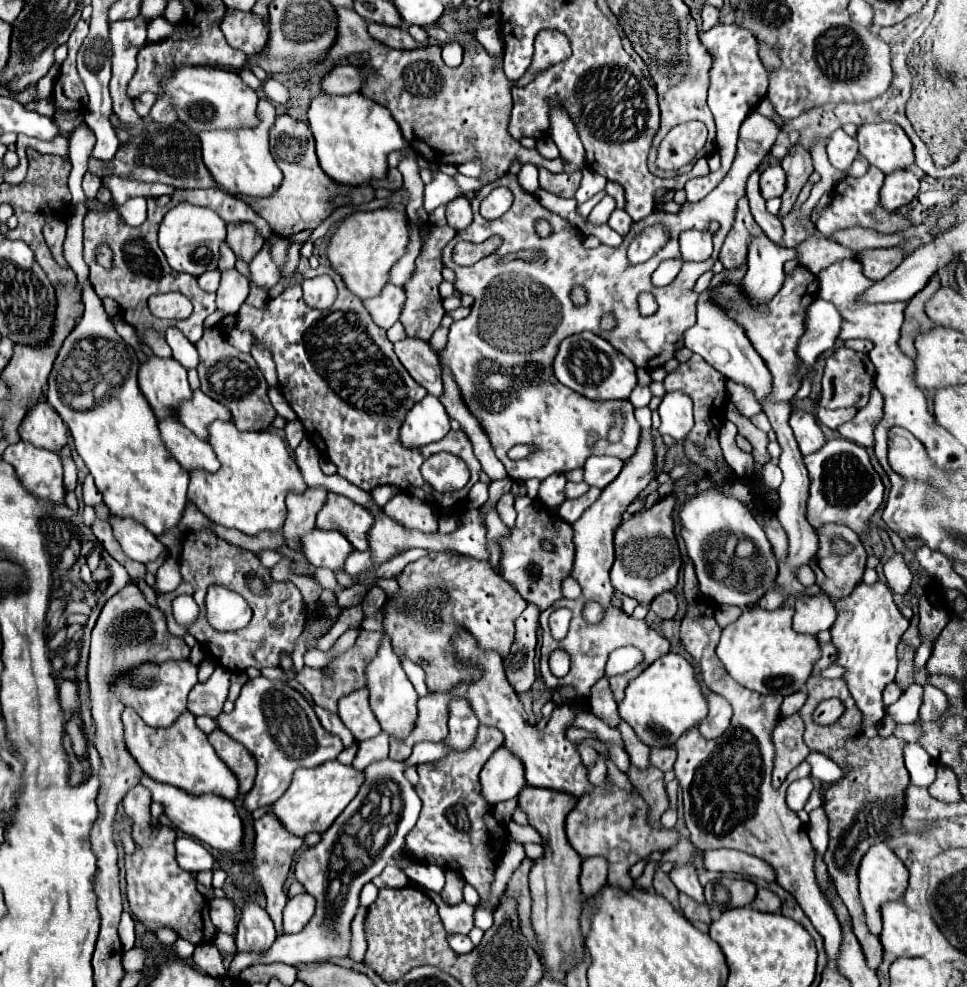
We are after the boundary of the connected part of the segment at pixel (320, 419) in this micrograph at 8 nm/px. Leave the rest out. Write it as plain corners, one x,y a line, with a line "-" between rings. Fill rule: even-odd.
299,258
295,276
313,278
319,274
329,274
337,284
339,296
331,308
309,308
303,302
301,286
295,284
287,286
275,300
269,300
267,310
241,306
237,326
251,330
255,340
273,352
283,398
295,410
317,450
321,450
323,456
327,454
327,458
337,466
339,476
365,492
371,492
381,484
393,484
407,494
419,496
427,504
435,504
437,510
443,510
443,506
459,510
465,504
471,486
479,480
481,470
471,440
465,432
451,429
443,440
429,446
417,450
401,446
399,428
405,412
427,392
397,360
385,330
371,320
363,302
347,290
343,278
329,266
313,270
307,258
-
439,452
451,452
467,462
471,478
465,488
451,494
439,494
423,480
419,472
421,464

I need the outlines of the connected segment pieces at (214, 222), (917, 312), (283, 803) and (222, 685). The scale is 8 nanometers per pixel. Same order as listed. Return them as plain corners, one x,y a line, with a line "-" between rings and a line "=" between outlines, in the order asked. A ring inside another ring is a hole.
181,202
165,214
165,218
159,226
157,242
173,270
187,272
191,276
199,276
207,270
217,268
219,244
225,240
225,226
227,224
211,208
=
933,276
931,282
915,298
911,298
909,304
907,304
899,346
909,358
915,358
915,354
917,354
917,350
915,350
915,336
919,332
931,330
935,326
935,322
925,314
925,302
935,294
937,288
939,288
939,276
=
329,760
317,768
299,768
293,776
289,790
273,804
273,814
293,832
295,836
305,836
309,832
323,834
335,818
345,810
345,806
357,796
363,782
363,772
353,766
345,766
339,760
=
217,666
205,684
197,684
189,692
189,702
187,702
189,712
195,716
207,714
207,716
215,718
221,712
223,702
227,700
229,678
231,678
231,672

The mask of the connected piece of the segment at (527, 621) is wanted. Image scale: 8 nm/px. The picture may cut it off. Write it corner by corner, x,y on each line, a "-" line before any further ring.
529,604
521,618
517,618
517,632
515,642
511,646
511,654
505,658
505,674
517,694
523,694
535,682
535,644
537,644
537,628
539,628
539,614
537,606

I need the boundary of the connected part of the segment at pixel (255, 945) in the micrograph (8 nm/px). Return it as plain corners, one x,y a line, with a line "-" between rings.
245,902
241,918
239,918
237,934
235,934
237,950
239,952
265,952
275,942
275,938
277,934
275,934
269,914
261,906
253,902

